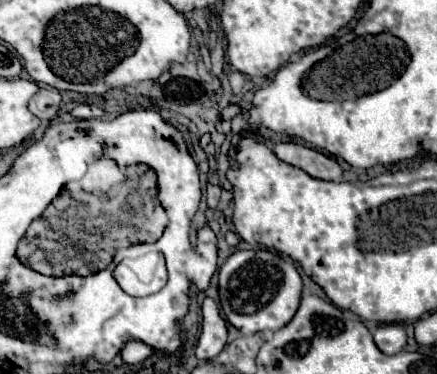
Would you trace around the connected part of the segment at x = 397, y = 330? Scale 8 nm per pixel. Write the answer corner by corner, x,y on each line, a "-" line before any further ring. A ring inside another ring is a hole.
393,323
393,325
379,325
377,331
373,333
375,345
385,353
385,355
395,355
399,353
407,343
407,334
403,325

